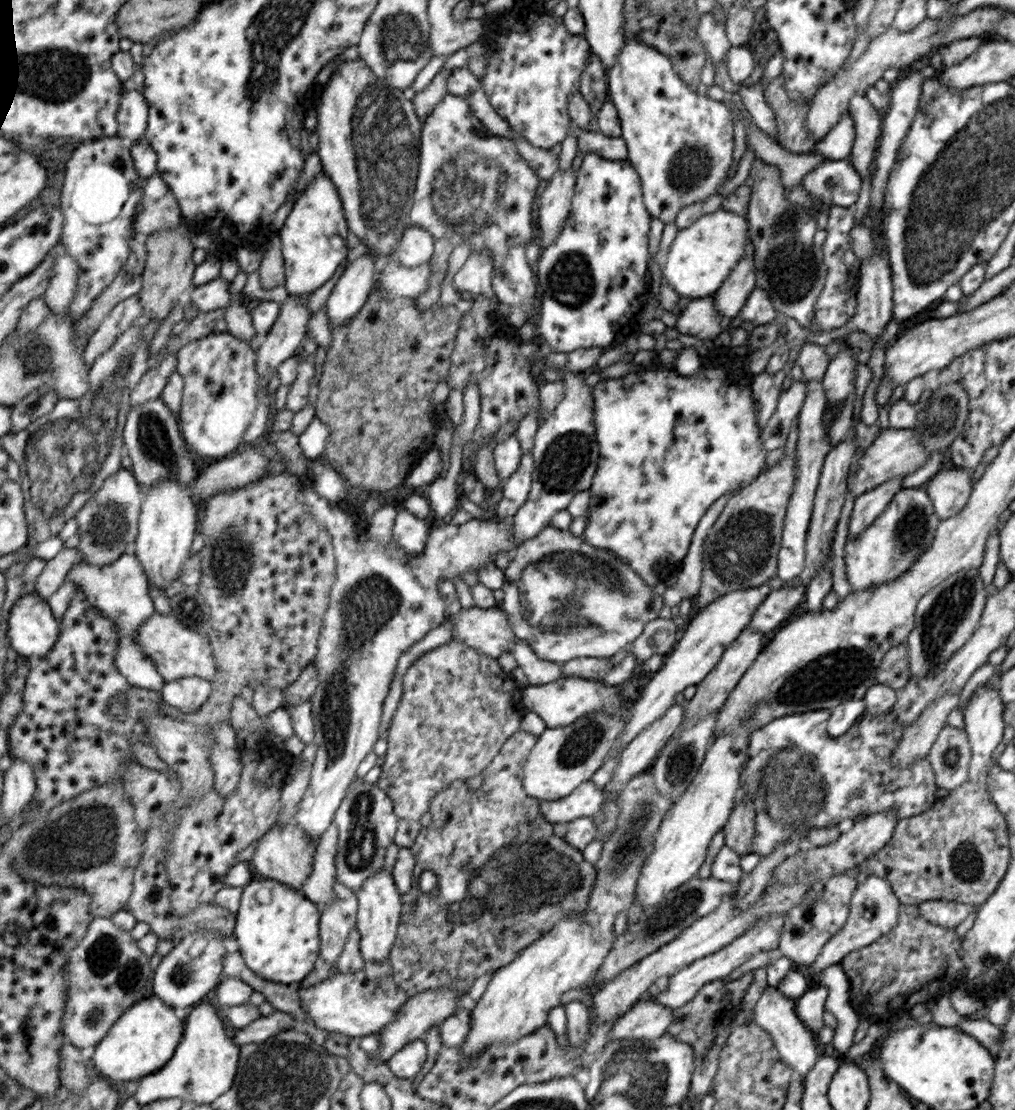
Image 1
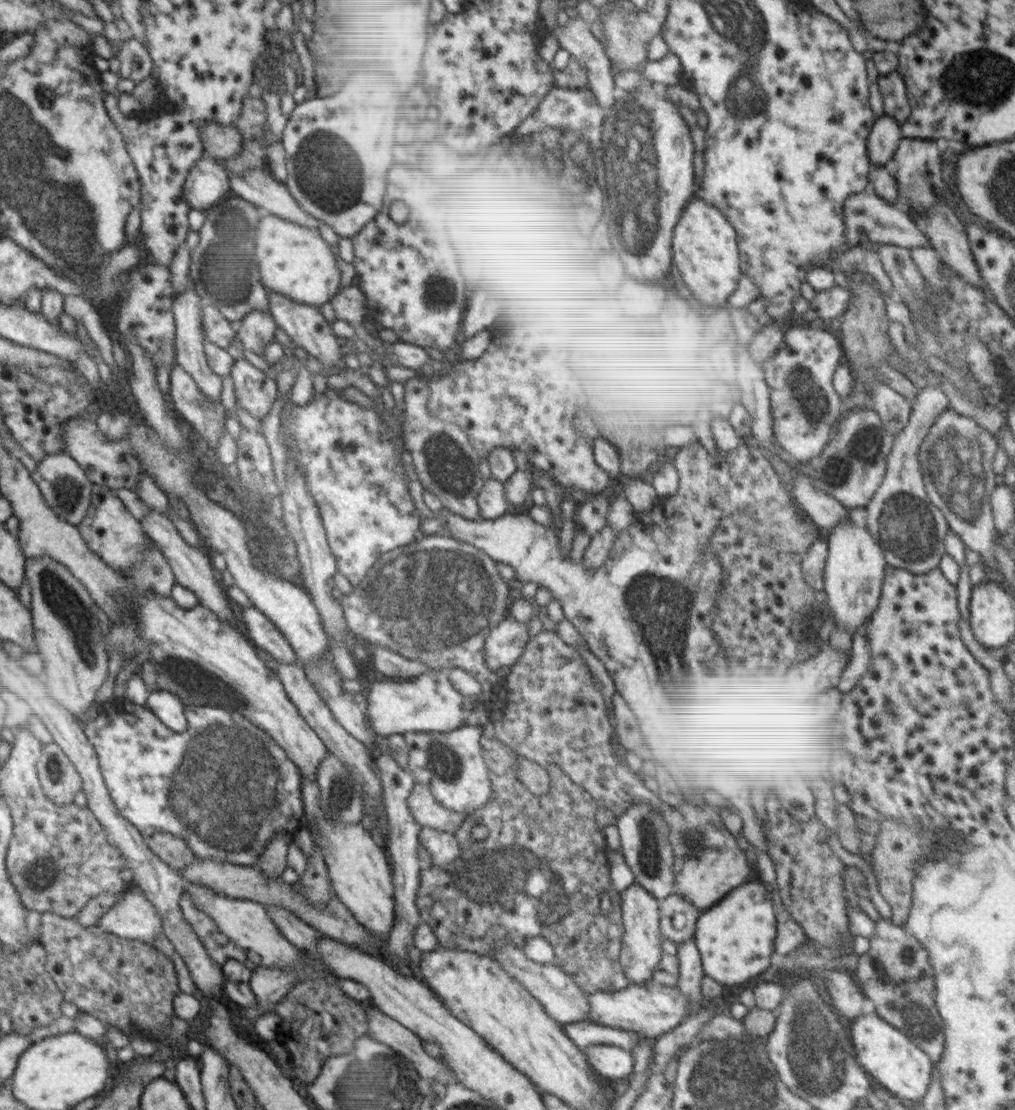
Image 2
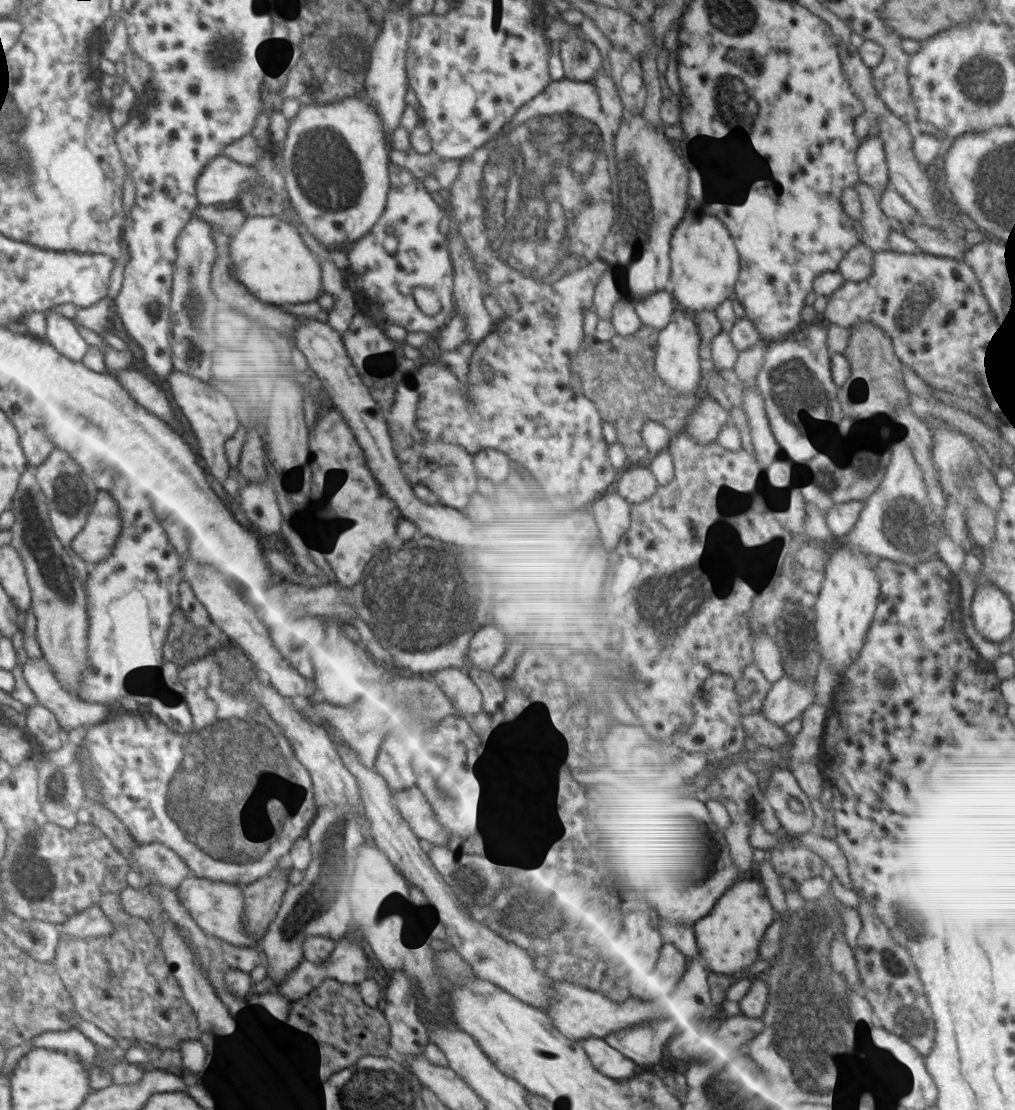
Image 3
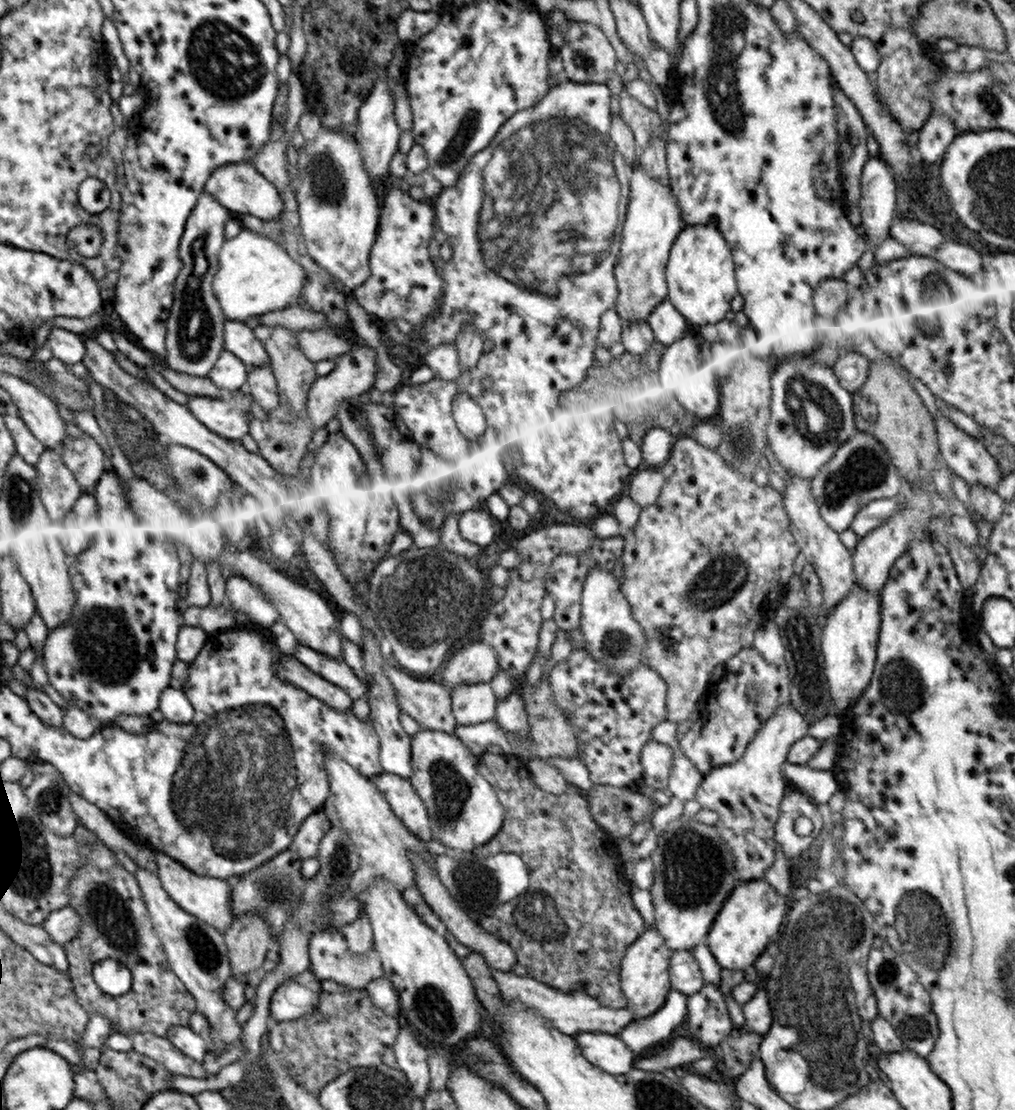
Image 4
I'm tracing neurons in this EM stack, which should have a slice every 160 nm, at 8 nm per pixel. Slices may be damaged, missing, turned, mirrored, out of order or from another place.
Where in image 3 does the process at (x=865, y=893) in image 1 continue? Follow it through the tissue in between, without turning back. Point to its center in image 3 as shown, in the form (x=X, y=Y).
(x=90, y=923)

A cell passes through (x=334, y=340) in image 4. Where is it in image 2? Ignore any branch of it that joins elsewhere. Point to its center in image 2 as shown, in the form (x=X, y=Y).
(x=224, y=271)

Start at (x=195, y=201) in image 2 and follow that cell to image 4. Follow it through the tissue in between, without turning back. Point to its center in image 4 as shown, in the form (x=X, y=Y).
(x=240, y=187)

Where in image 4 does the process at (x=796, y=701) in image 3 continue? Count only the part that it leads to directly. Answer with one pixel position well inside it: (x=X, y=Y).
(x=747, y=796)

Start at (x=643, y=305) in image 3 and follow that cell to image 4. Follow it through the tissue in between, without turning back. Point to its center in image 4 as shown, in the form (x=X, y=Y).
(x=669, y=324)

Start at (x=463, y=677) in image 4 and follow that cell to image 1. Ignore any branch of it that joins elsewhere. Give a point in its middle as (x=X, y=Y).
(x=486, y=630)

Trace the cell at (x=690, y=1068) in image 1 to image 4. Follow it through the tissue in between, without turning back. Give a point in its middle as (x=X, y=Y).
(x=375, y=1106)

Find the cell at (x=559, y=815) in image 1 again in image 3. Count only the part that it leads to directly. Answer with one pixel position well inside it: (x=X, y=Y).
(x=415, y=809)

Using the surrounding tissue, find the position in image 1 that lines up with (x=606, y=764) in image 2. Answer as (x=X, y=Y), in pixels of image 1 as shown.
(x=408, y=764)

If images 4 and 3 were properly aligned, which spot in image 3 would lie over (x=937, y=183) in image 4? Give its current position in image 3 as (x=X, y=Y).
(x=938, y=178)

